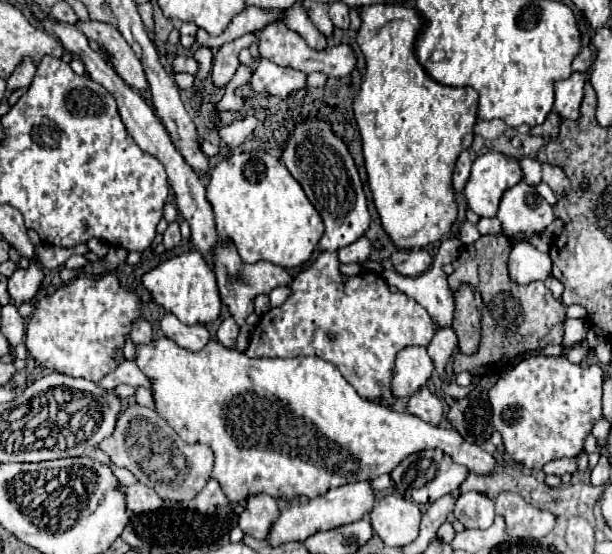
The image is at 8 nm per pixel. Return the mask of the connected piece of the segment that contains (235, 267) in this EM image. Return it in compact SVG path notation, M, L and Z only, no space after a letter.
M219 245L217 247L215 277L217 277L221 301L229 307L231 317L239 325L239 335L237 335L235 349L245 351L249 347L249 337L251 337L247 317L253 313L253 297L257 297L259 293L269 293L273 287L289 285L293 281L293 275L289 271L285 271L285 269L277 269L277 265L265 265L265 261L259 261L255 265L241 265L241 259L239 259L237 251L233 249L233 245Z

